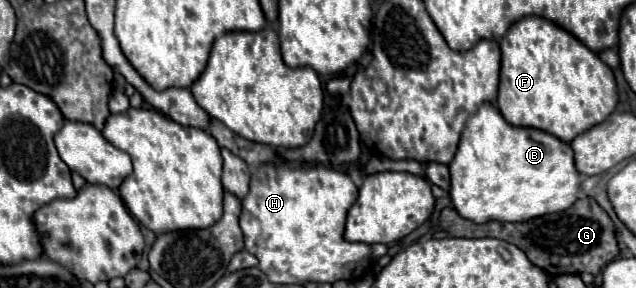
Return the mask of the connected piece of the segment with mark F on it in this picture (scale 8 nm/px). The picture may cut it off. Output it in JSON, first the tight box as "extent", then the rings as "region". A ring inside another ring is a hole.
{"extent":[497,16,617,142],"region":[[[541,16],[515,22],[501,38],[501,84],[497,106],[513,126],[545,130],[563,142],[605,120],[617,106],[611,68],[581,40]]]}

